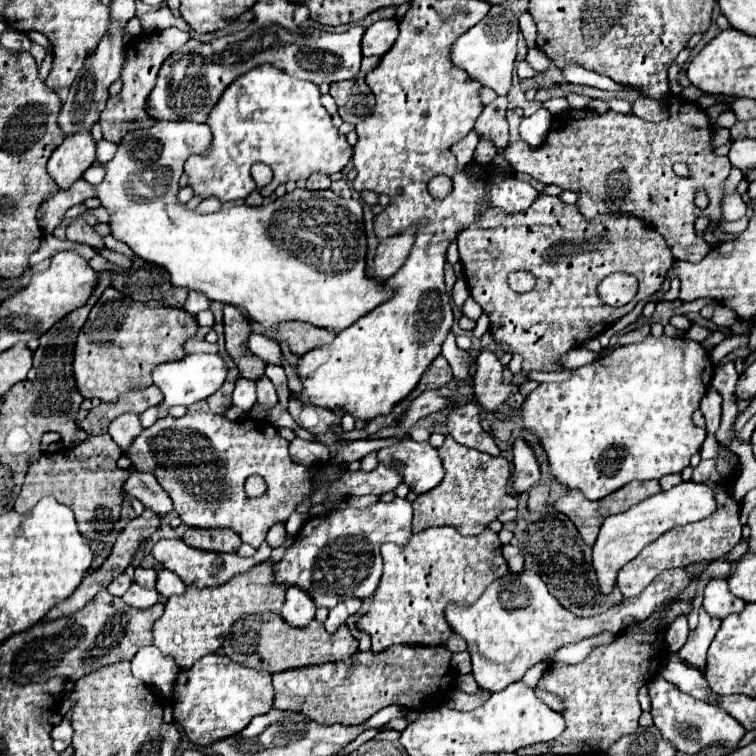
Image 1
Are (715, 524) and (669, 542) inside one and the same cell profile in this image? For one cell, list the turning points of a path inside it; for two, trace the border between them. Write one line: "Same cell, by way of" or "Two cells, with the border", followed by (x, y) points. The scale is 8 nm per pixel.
Same cell, by way of (717, 534), (695, 534)

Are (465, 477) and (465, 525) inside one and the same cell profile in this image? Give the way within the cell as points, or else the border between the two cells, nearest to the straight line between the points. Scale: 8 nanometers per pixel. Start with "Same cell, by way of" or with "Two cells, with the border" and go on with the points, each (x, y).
Same cell, by way of (466, 502)

